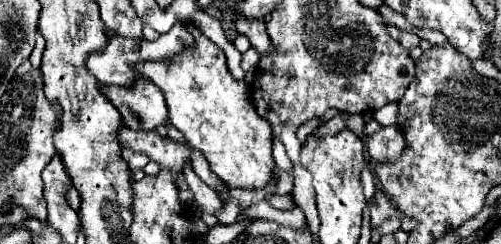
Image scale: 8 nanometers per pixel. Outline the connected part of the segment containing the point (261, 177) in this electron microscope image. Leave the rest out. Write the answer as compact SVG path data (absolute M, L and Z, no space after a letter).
M189 21L187 27L195 39L193 47L175 59L141 61L135 63L133 69L163 91L171 123L185 133L195 149L203 151L217 177L229 187L265 187L275 165L271 157L271 127L247 101L247 85L233 81L225 65L225 53L209 41L193 21Z

